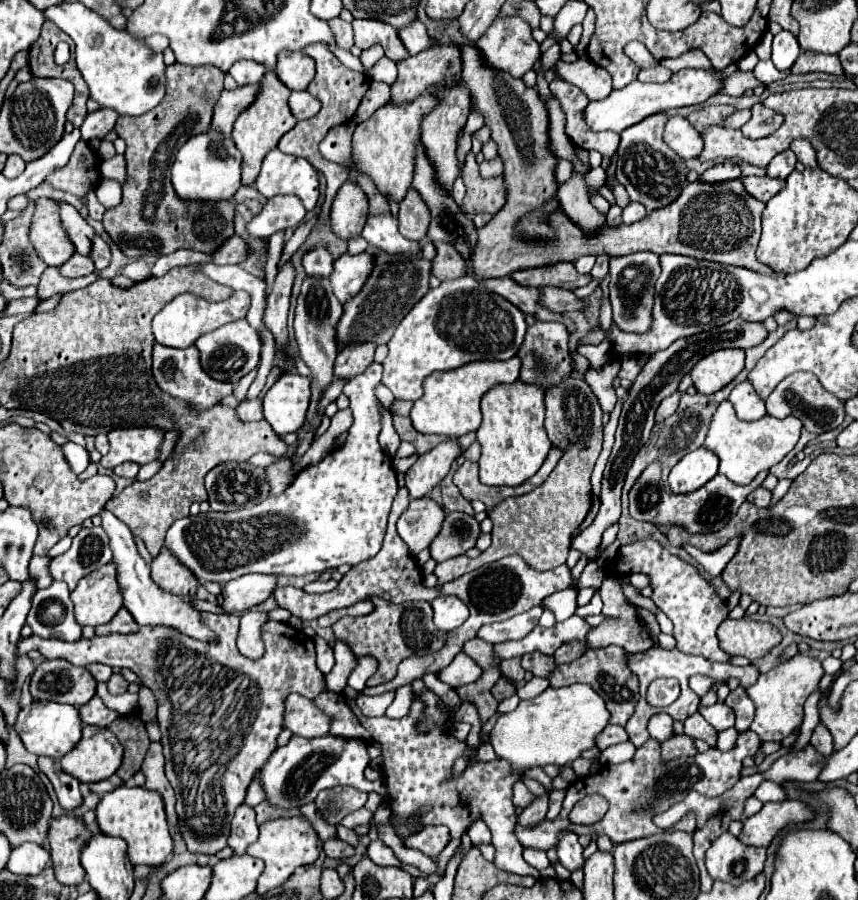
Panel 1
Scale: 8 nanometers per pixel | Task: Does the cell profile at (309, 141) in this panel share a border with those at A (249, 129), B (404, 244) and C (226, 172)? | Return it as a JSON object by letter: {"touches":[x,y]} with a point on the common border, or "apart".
{"A":{"touches":[286,132]},"B":"apart","C":"apart"}

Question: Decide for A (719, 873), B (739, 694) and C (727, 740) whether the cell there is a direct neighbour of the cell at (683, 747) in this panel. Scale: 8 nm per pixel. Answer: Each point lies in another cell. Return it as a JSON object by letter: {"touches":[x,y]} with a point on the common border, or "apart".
{"A":"apart","B":"apart","C":"apart"}

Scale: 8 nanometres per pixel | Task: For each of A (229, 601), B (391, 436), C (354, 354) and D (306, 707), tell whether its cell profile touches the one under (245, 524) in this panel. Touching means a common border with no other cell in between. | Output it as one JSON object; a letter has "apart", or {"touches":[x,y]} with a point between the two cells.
{"A":{"touches":[249,573]},"B":{"touches":[379,433]},"C":{"touches":[362,372]},"D":"apart"}

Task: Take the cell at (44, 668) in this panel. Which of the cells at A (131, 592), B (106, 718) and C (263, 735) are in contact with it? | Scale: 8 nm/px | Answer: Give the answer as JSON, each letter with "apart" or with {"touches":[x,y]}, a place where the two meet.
{"A":"apart","B":{"touches":[87,702]},"C":{"touches":[65,660]}}

